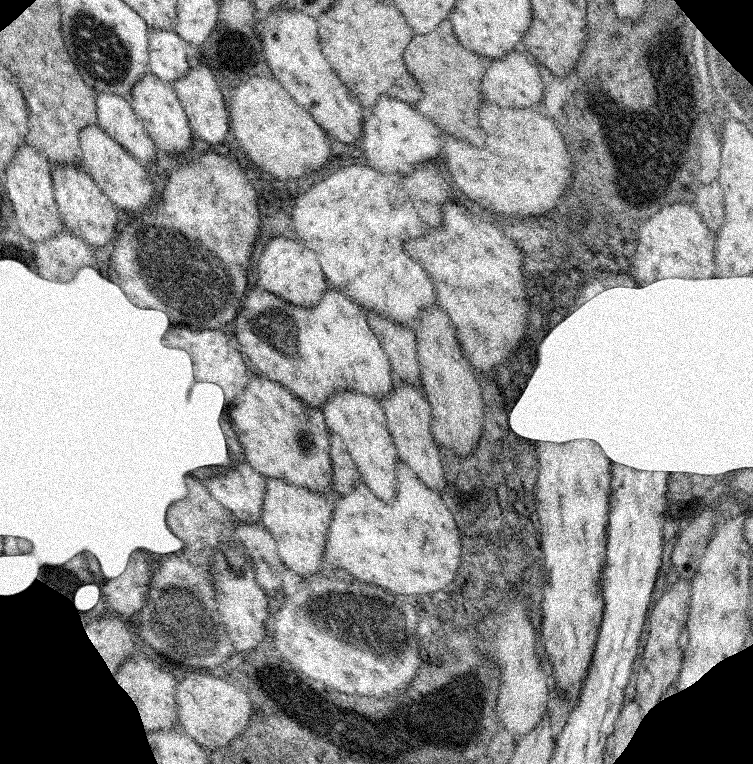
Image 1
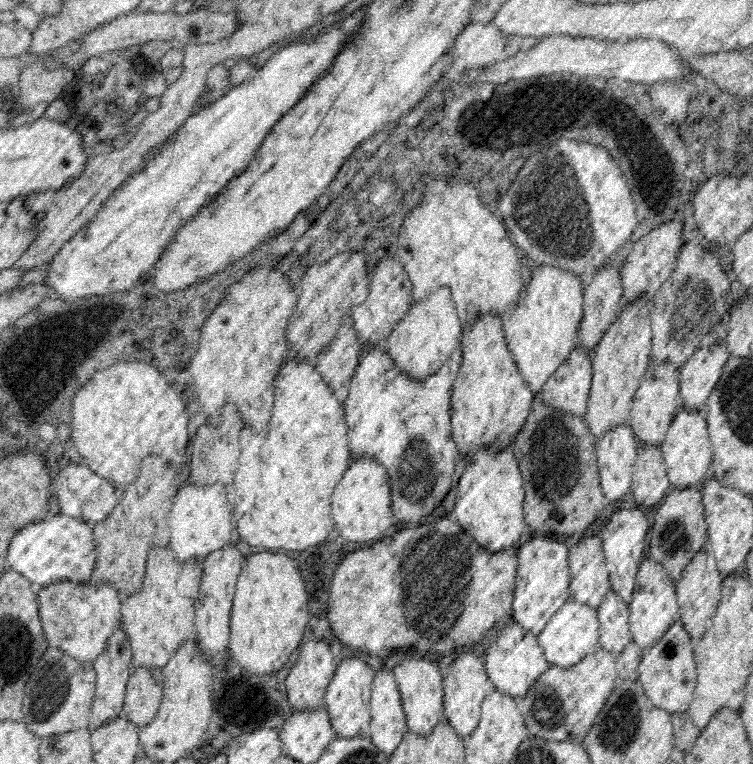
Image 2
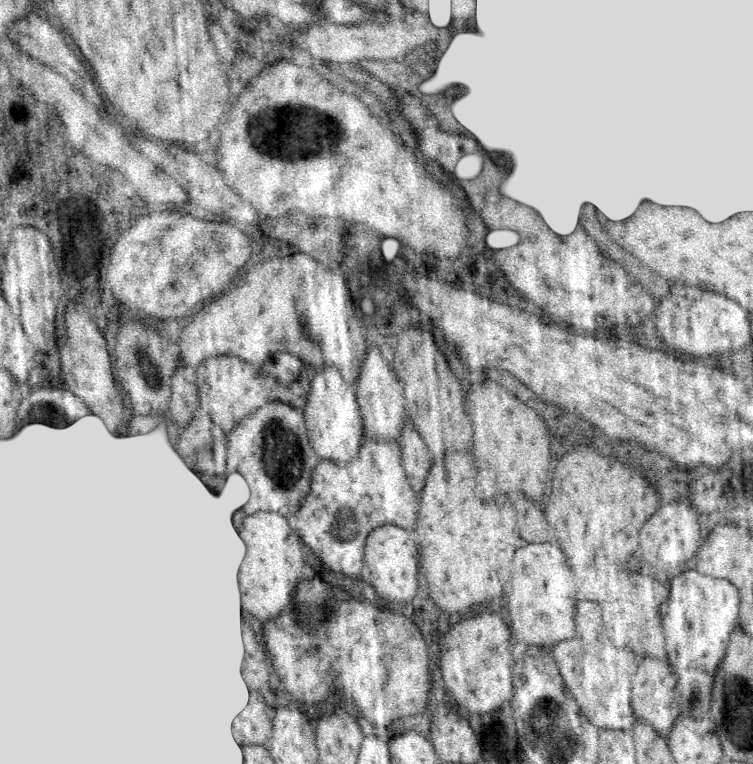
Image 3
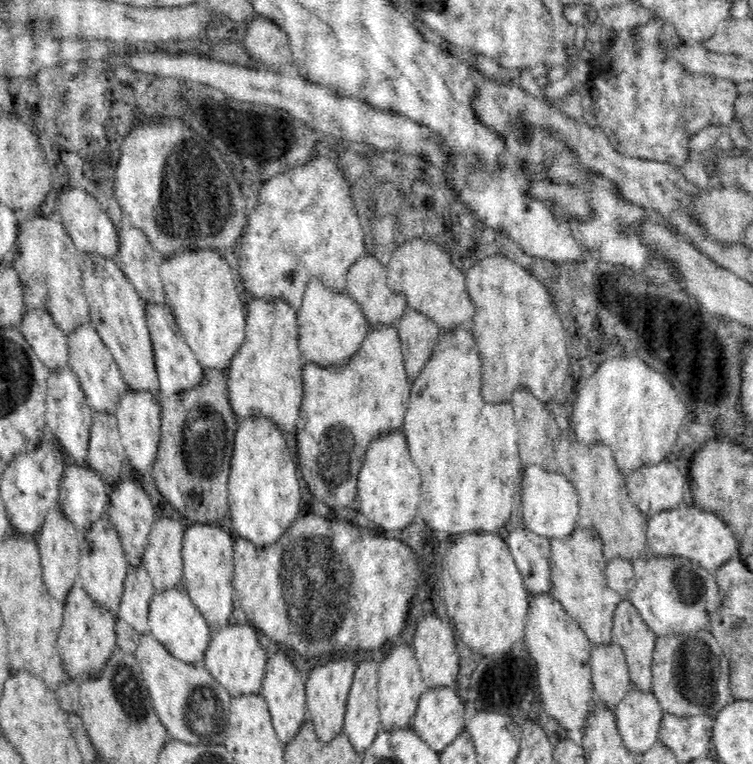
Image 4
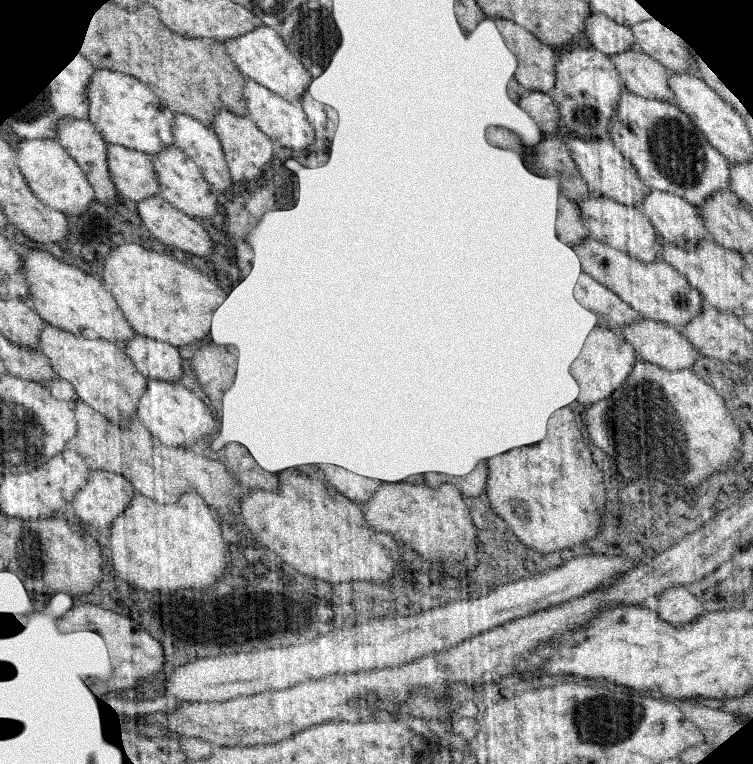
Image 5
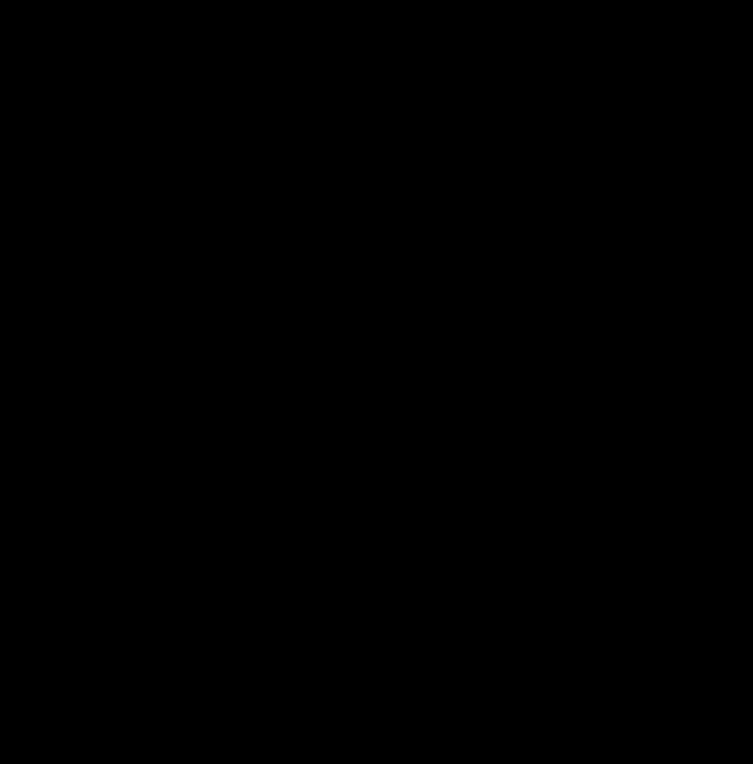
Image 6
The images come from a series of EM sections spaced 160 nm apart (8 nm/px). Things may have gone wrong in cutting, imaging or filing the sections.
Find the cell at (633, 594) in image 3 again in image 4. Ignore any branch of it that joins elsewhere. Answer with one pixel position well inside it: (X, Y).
(591, 468)

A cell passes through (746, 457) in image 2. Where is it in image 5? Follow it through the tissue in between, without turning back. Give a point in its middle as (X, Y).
(669, 152)

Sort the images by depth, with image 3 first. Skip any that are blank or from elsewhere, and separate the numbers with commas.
3, 1, 2, 4, 5

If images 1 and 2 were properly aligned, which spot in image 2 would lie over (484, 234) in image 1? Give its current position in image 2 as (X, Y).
(210, 405)

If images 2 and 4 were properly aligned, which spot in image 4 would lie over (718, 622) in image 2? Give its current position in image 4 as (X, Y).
(37, 607)

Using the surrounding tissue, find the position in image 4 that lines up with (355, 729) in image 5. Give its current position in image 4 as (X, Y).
(616, 134)

